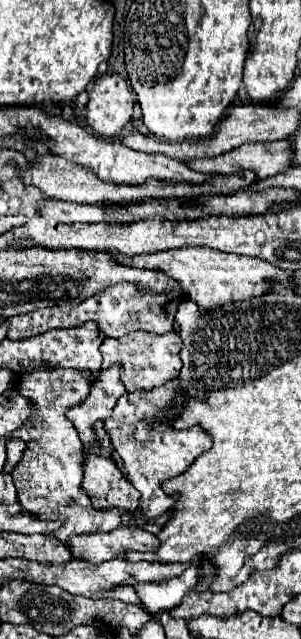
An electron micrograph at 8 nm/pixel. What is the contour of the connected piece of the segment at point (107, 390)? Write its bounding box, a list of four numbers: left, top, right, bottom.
[66,364,126,454]

